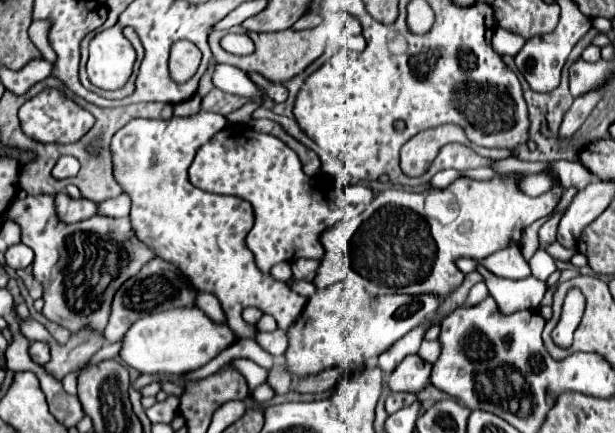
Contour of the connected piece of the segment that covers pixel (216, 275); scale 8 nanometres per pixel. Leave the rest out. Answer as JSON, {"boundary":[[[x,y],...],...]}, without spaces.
{"boundary":[[[200,112],[196,116],[188,118],[170,118],[170,120],[148,120],[148,118],[136,118],[130,120],[126,126],[122,126],[112,136],[112,158],[114,158],[114,176],[118,184],[122,184],[124,194],[132,200],[132,212],[130,222],[136,238],[146,244],[158,258],[178,266],[182,274],[194,284],[200,292],[210,292],[220,300],[220,306],[226,316],[226,324],[236,332],[238,338],[254,338],[254,328],[250,328],[242,320],[242,310],[248,306],[260,308],[264,314],[270,314],[276,318],[280,330],[288,330],[288,326],[298,318],[302,312],[306,298],[292,292],[286,282],[274,280],[270,274],[260,272],[260,268],[254,262],[252,252],[248,250],[244,238],[254,226],[254,214],[248,202],[242,202],[234,196],[220,196],[220,194],[206,194],[204,190],[198,190],[188,180],[188,166],[192,164],[196,150],[210,140],[218,130],[226,126],[226,118],[214,112]]]}

